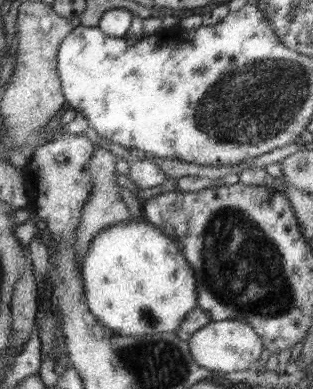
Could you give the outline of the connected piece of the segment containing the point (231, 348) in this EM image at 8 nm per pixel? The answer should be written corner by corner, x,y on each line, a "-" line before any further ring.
235,320
211,321
189,338
193,359
211,373
233,373
251,369
263,353
264,343
251,324

